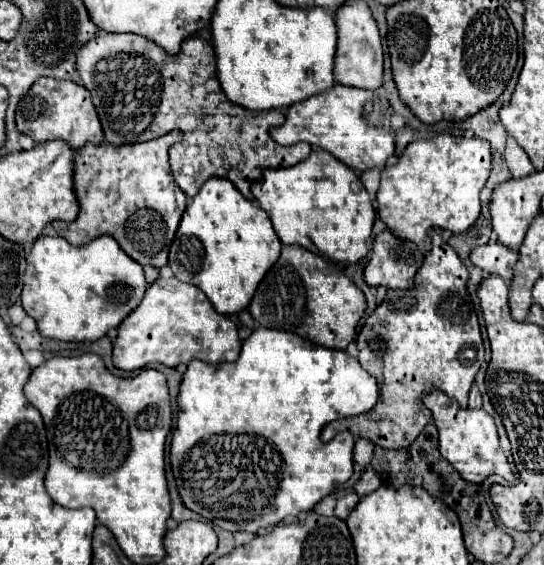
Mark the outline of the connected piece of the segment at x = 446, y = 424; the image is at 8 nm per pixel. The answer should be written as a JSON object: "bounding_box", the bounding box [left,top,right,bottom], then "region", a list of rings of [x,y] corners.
{"bounding_box":[424,391,514,483],"region":[[[430,391],[424,397],[424,405],[432,411],[434,423],[440,433],[440,453],[444,459],[452,463],[452,467],[470,483],[482,483],[490,475],[500,475],[506,481],[514,481],[514,473],[510,469],[510,463],[500,449],[498,433],[494,419],[484,409],[462,409],[454,399],[446,397],[442,391]]]}

